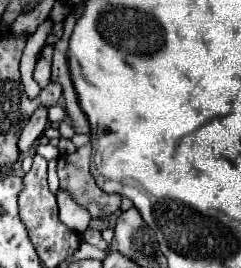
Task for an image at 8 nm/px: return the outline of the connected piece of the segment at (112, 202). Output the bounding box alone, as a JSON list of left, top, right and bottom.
[58,144,120,218]

